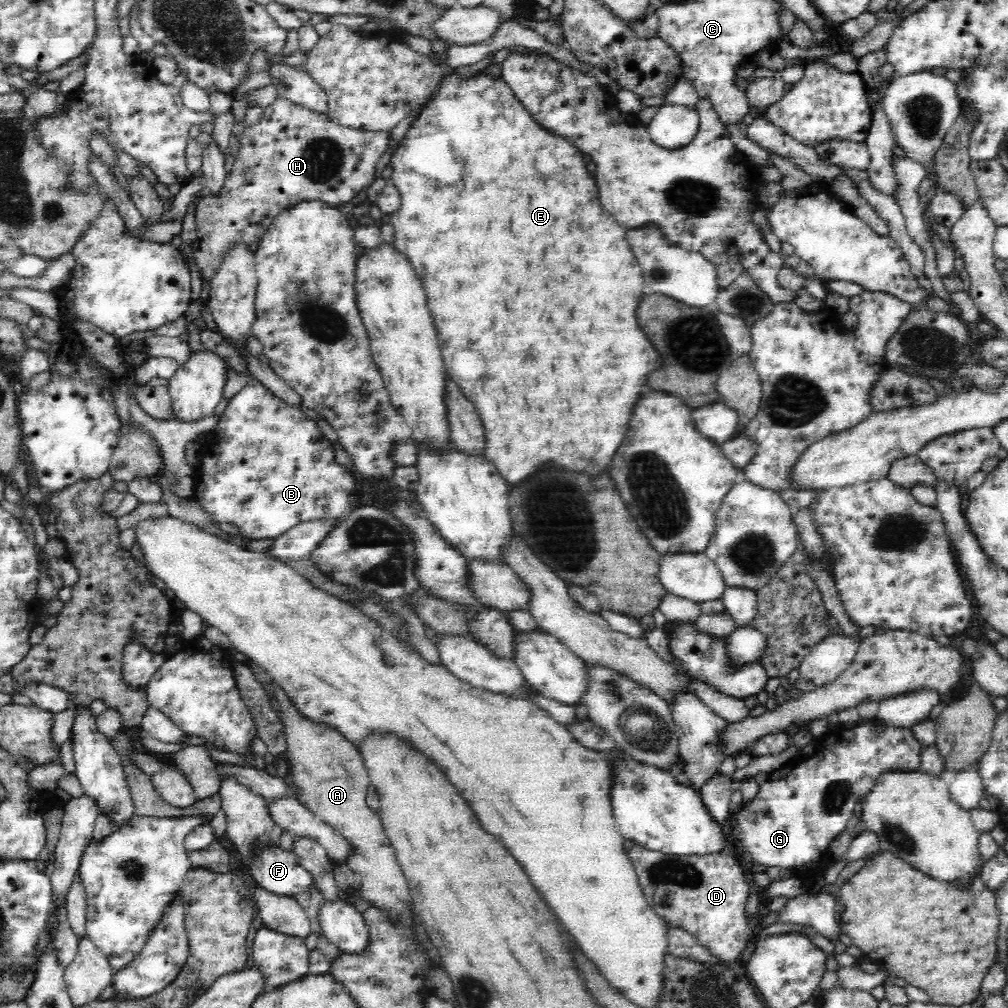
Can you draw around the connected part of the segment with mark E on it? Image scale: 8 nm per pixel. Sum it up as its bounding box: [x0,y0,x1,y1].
[389,68,662,487]

